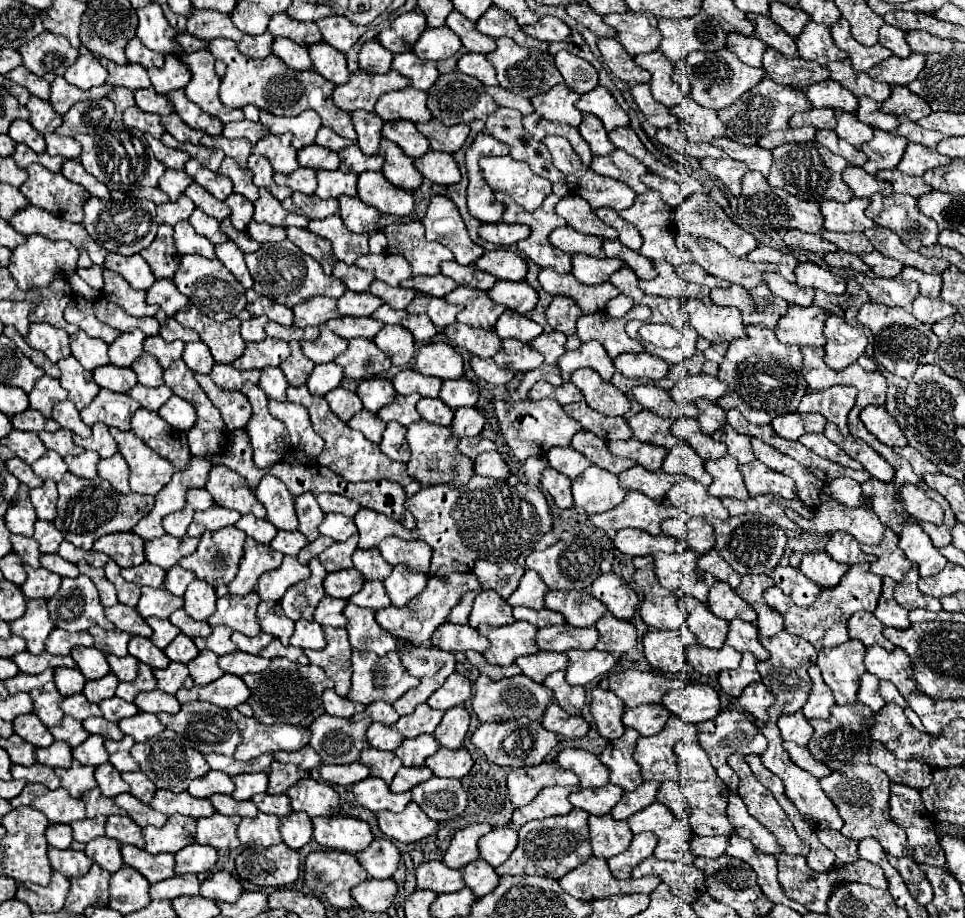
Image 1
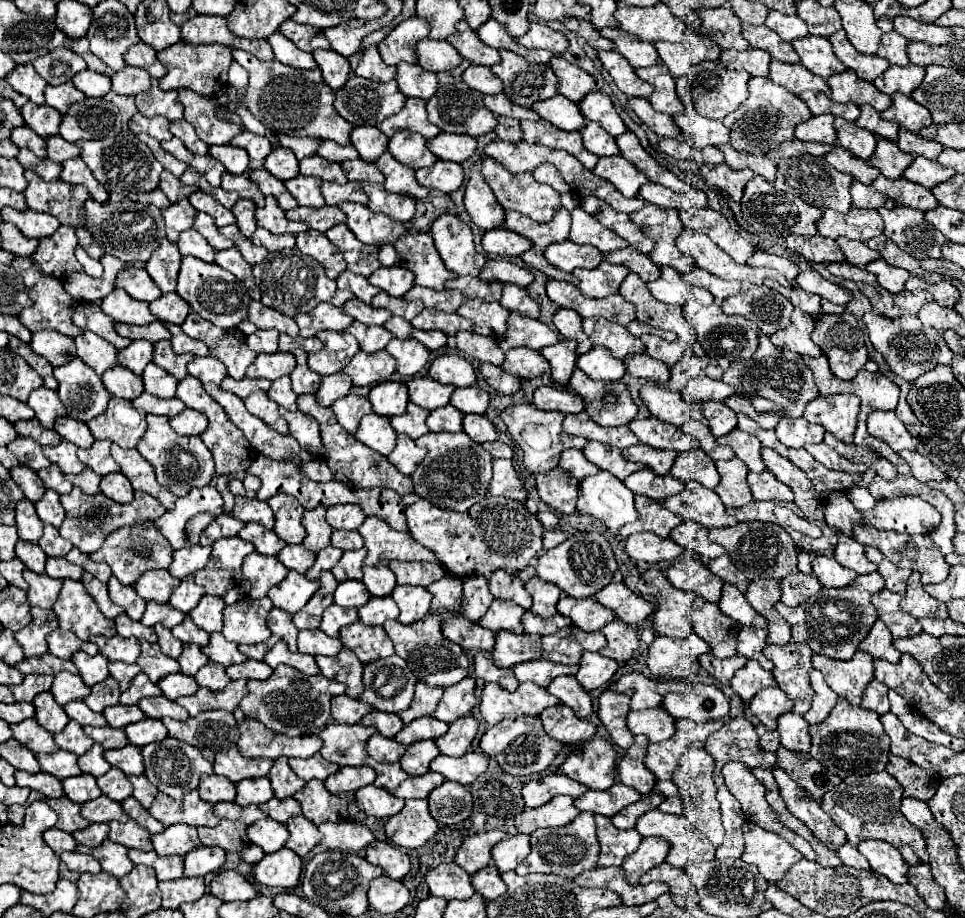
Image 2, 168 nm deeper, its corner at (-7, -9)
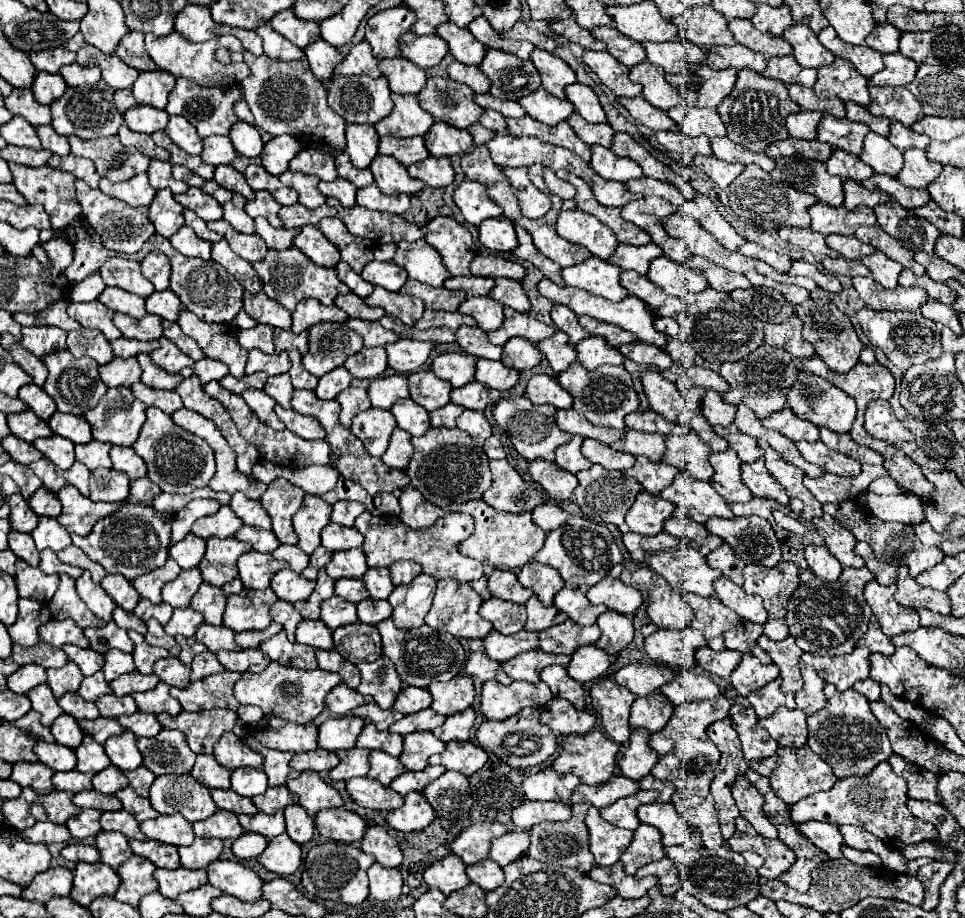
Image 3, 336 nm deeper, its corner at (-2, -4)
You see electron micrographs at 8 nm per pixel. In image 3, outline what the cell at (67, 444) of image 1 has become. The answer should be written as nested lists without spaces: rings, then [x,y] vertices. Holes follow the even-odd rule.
[[[57,434],[49,436],[49,438],[37,438],[33,442],[33,446],[61,470],[71,468],[75,462],[73,444],[67,442],[67,438],[59,438]]]

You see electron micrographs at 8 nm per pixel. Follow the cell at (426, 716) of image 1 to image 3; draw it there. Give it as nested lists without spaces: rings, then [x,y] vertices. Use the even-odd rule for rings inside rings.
[[[427,708],[427,710],[415,712],[411,716],[403,716],[403,720],[389,726],[389,732],[401,734],[401,736],[407,736],[411,732],[431,732],[431,730],[443,726],[443,722],[445,722],[445,716],[439,716]]]

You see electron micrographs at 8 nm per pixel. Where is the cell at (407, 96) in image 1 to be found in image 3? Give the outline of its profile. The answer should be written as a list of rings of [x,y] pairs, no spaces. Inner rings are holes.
[[[393,94],[393,102],[395,102],[393,112],[375,124],[377,134],[379,136],[393,134],[393,136],[401,136],[401,138],[425,136],[435,120],[431,114],[427,114],[419,106],[417,96]]]

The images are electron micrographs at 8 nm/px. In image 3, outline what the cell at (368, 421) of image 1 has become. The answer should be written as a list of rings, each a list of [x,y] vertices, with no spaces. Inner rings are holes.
[[[369,408],[367,412],[359,412],[353,418],[351,432],[365,444],[367,452],[373,456],[381,456],[387,446],[393,430],[397,428],[397,422],[389,410]]]

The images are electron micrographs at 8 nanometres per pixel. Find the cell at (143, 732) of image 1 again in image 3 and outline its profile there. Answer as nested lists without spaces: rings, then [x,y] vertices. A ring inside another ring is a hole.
[[[135,712],[131,716],[119,716],[117,722],[125,728],[125,730],[131,730],[137,738],[141,736],[157,736],[159,730],[161,730],[161,724],[157,722],[157,716],[153,714],[145,714],[145,712]]]

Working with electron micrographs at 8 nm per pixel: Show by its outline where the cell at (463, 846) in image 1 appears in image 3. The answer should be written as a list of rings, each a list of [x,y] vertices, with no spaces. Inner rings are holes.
[[[477,822],[465,828],[451,844],[451,850],[465,862],[475,864],[485,860],[489,854],[489,844],[493,838],[507,834],[507,826],[499,822]]]

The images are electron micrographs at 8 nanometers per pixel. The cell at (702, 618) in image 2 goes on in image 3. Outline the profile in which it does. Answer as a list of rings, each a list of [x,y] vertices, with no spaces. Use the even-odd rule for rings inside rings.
[[[687,594],[685,600],[693,610],[691,626],[703,632],[709,648],[723,650],[723,632],[737,626],[739,616],[733,610],[725,608],[717,598],[699,598],[695,594]]]

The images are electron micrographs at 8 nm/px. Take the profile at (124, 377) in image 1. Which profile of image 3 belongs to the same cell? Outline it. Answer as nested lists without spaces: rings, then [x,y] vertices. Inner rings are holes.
[[[113,358],[109,364],[99,366],[99,374],[105,386],[115,388],[115,386],[133,386],[135,382],[141,380],[141,368],[137,358],[129,360],[119,360]]]

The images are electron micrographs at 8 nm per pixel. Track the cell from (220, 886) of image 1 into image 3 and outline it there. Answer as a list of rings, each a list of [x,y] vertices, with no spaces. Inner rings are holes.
[[[215,860],[207,866],[209,884],[219,888],[223,894],[235,896],[239,900],[255,902],[261,898],[261,878],[239,862],[233,860]]]

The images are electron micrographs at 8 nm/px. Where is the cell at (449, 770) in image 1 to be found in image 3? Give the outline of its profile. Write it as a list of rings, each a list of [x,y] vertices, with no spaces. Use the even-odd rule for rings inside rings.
[[[449,742],[445,752],[429,758],[429,764],[441,764],[447,770],[461,772],[463,776],[475,774],[487,762],[487,752],[473,742]]]

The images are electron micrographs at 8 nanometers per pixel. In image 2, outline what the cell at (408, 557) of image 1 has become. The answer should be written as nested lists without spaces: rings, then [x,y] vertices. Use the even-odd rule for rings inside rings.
[[[390,563],[400,585],[428,587],[444,577],[444,571],[436,563]]]

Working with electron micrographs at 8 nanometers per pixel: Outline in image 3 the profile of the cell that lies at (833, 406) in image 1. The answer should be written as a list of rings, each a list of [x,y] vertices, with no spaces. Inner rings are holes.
[[[799,372],[797,384],[787,392],[787,406],[803,420],[809,420],[817,426],[825,426],[833,432],[849,432],[853,422],[855,422],[855,400],[827,382],[821,376],[809,376],[805,372]]]

